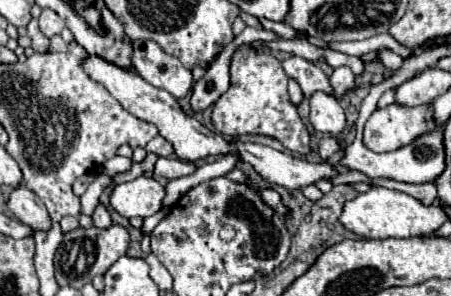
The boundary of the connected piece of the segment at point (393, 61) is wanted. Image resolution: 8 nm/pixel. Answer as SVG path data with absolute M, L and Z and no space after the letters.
M381 49L381 51L379 51L379 61L381 61L387 69L391 69L391 71L397 71L397 69L403 65L403 57L397 55L397 53L393 53L393 51L389 51L389 49Z

